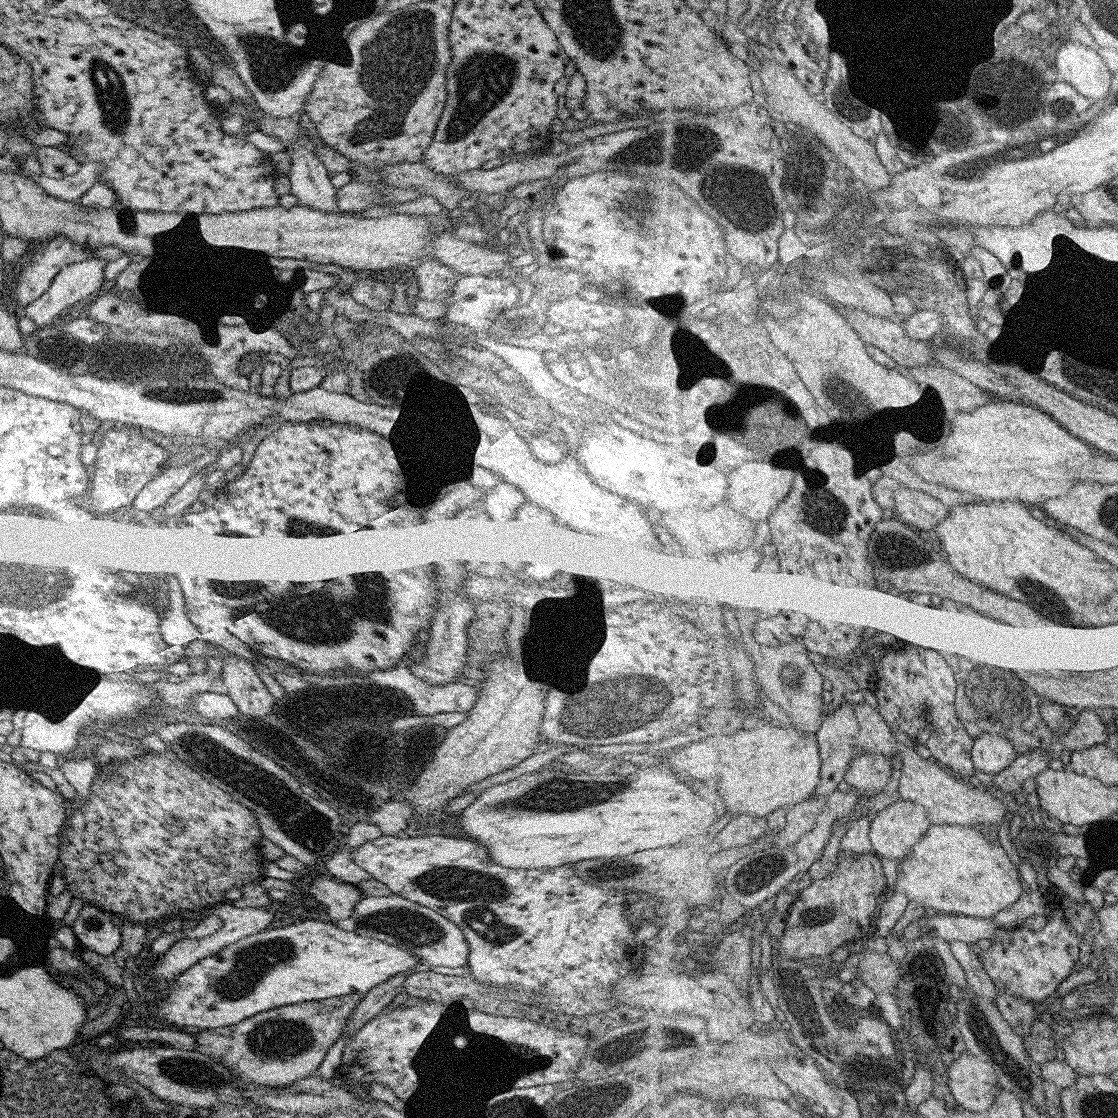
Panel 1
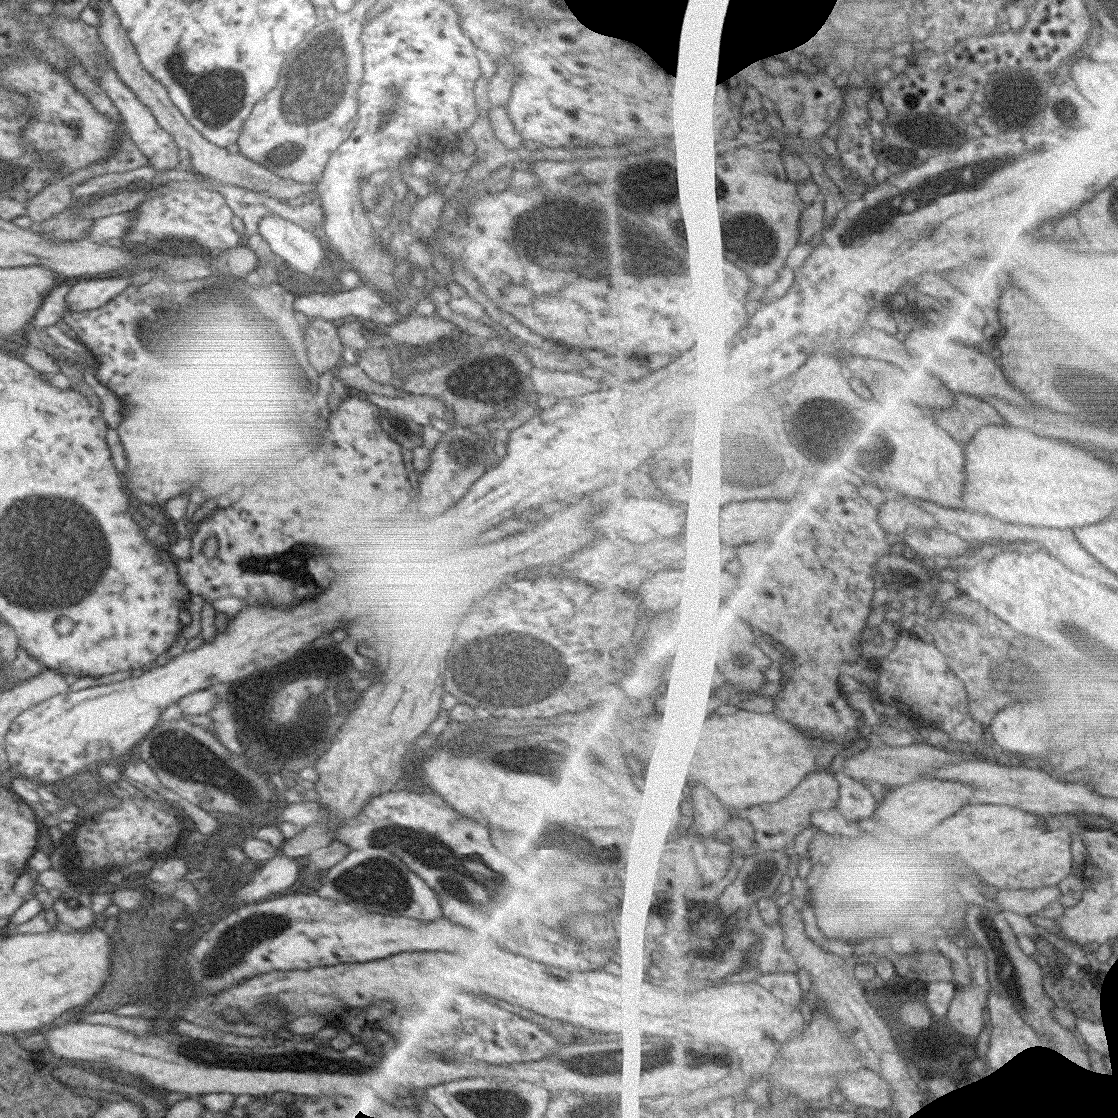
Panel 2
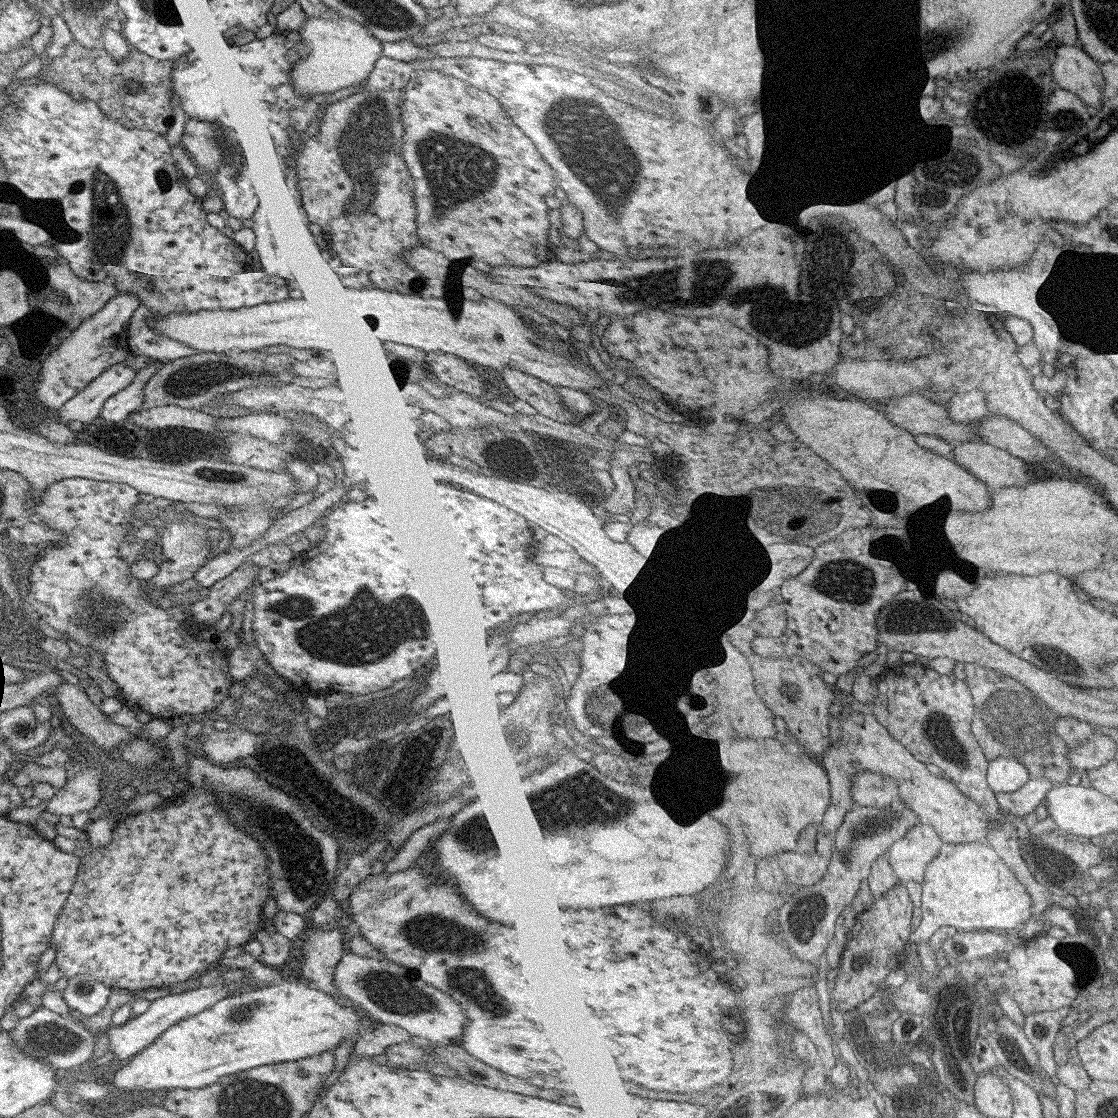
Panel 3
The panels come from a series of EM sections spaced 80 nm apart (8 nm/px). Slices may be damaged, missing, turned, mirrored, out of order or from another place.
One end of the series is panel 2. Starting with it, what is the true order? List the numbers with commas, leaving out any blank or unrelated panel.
2, 1, 3

